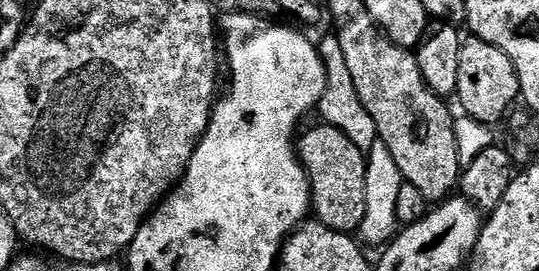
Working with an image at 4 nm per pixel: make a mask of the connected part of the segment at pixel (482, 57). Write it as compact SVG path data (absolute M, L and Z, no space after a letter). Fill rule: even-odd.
M469 36L464 41L462 55L458 62L458 87L455 100L460 101L461 107L464 108L462 110L467 116L489 127L495 126L495 121L502 120L504 116L507 118L508 108L515 101L521 100L518 71L510 55L506 55L506 51L482 39Z

